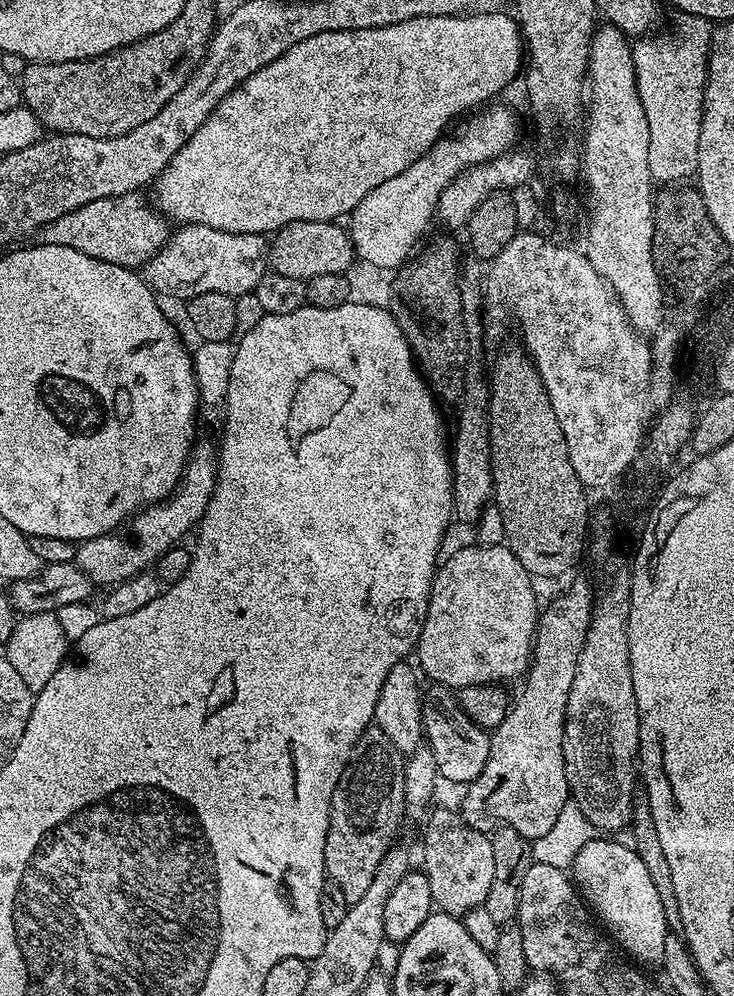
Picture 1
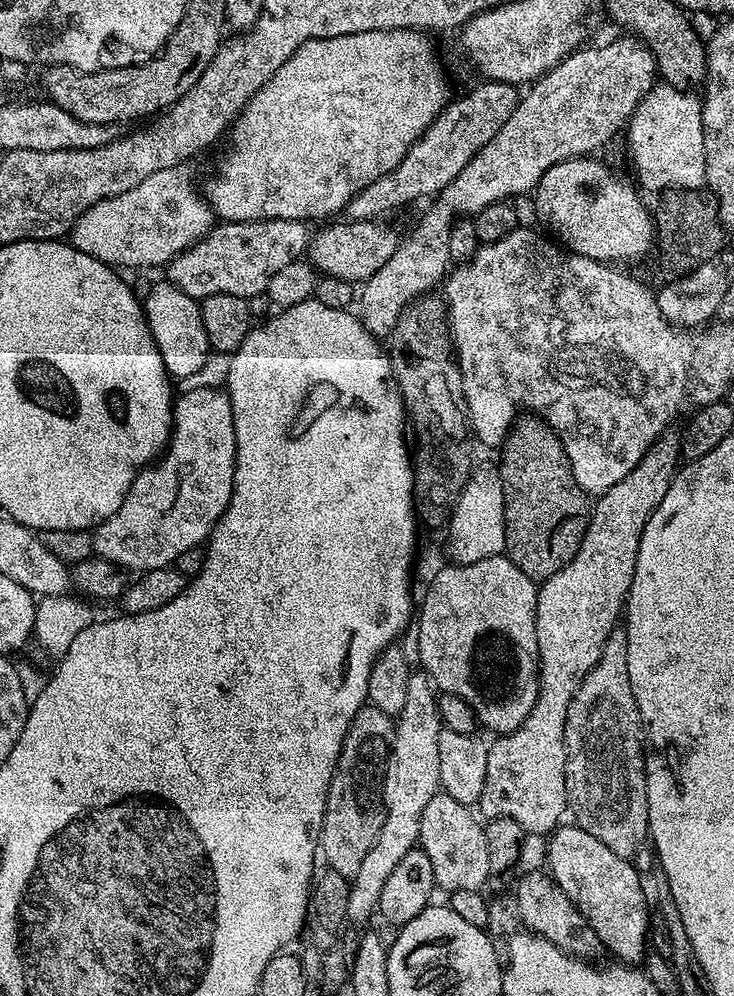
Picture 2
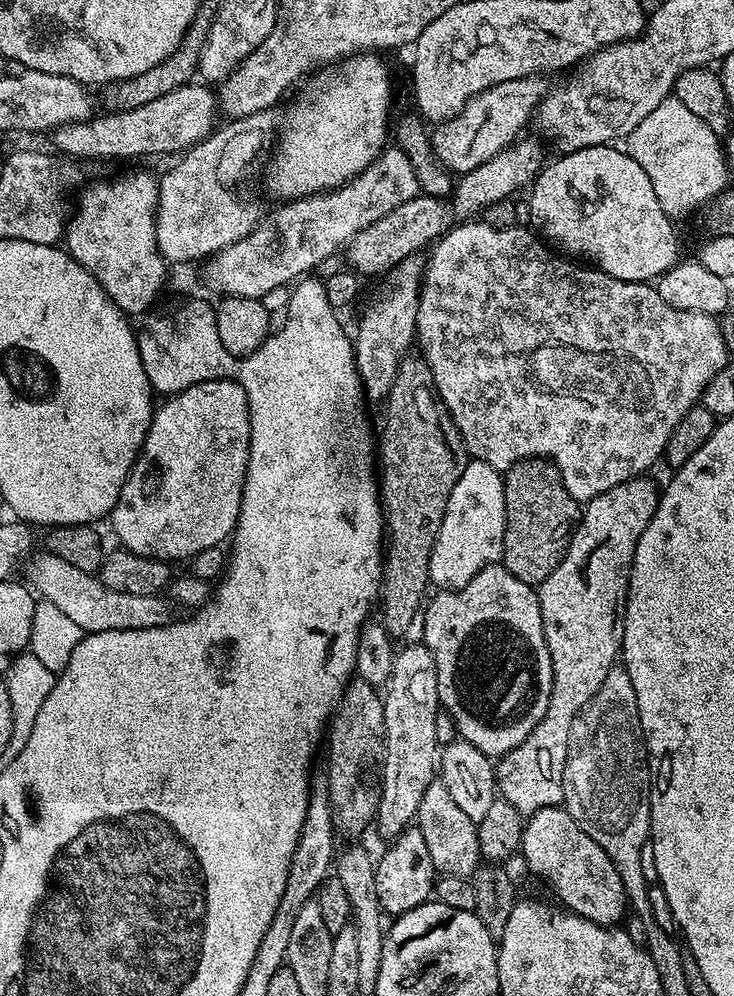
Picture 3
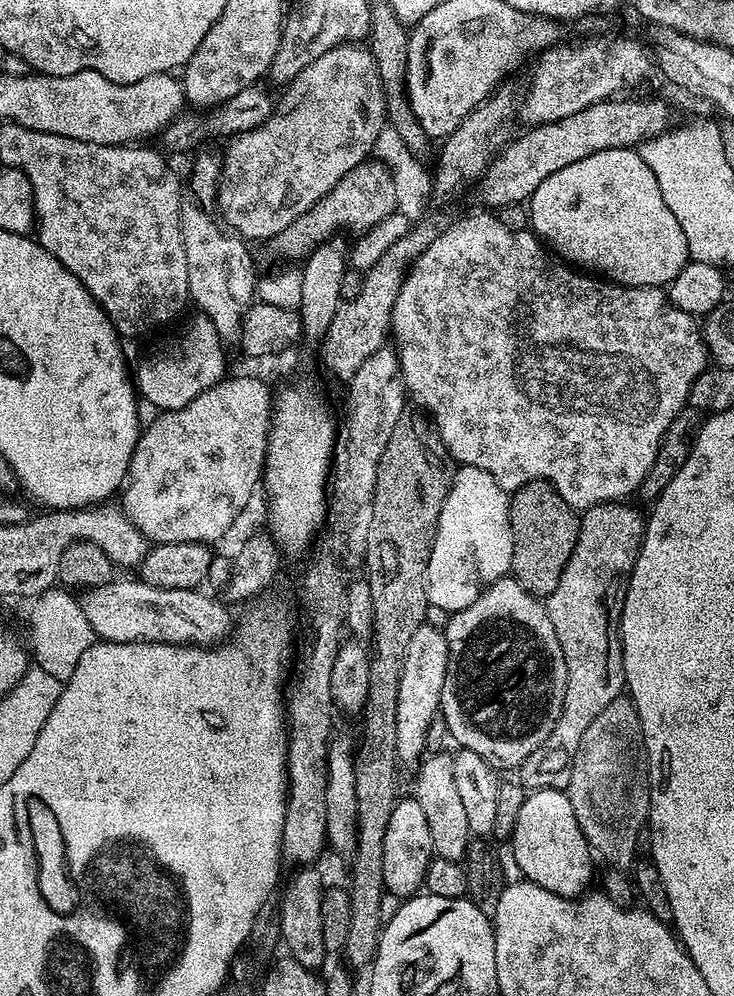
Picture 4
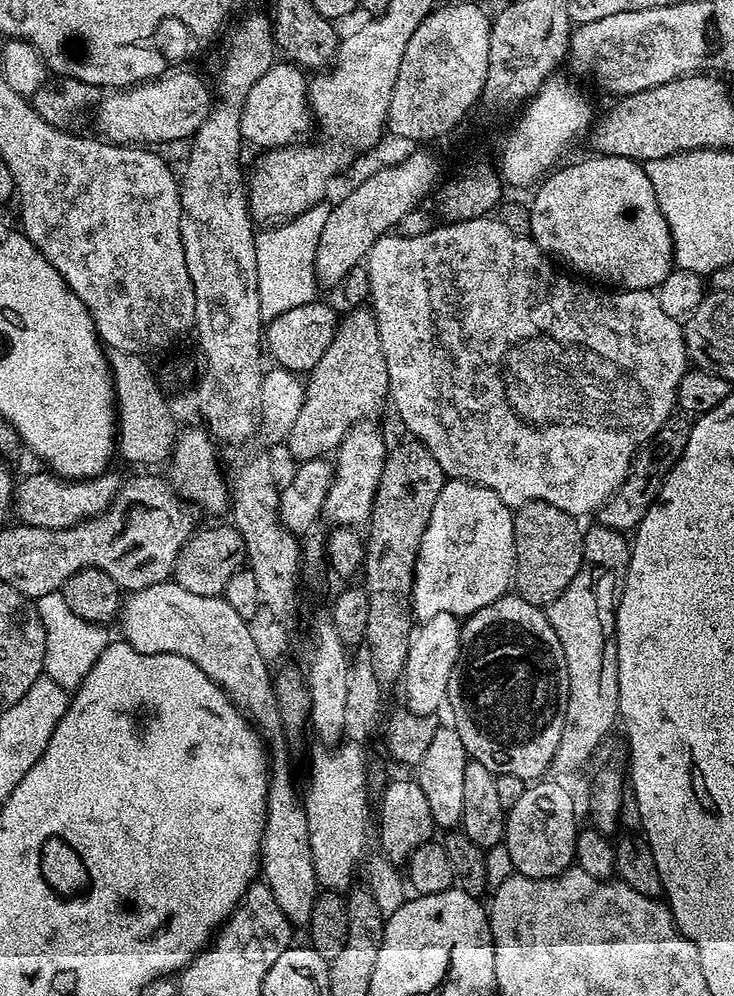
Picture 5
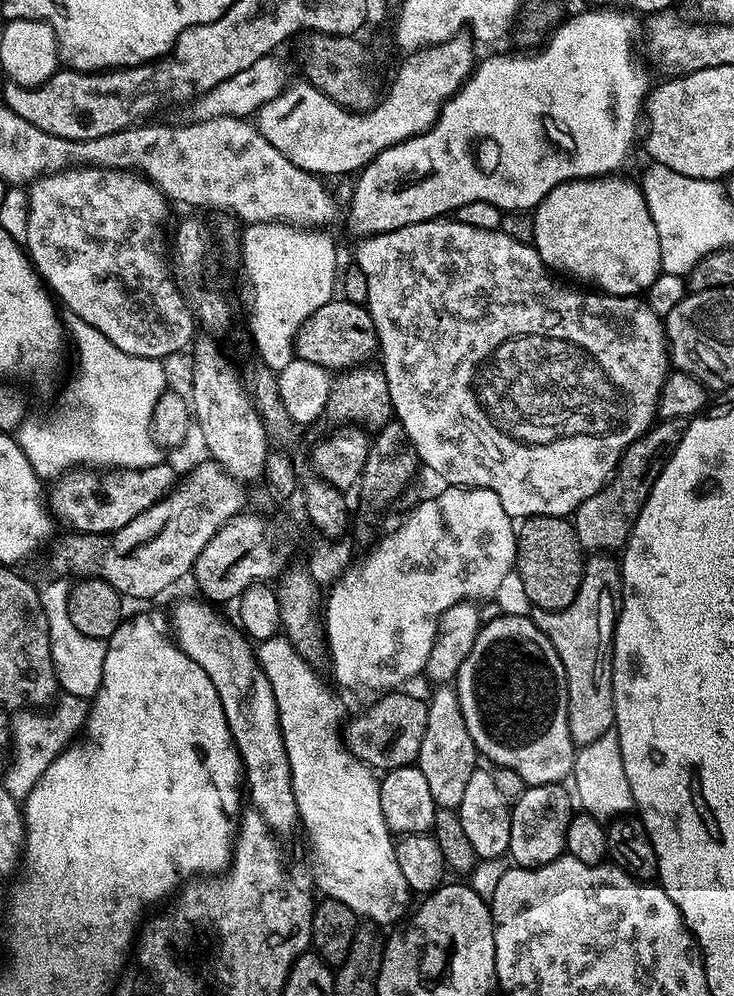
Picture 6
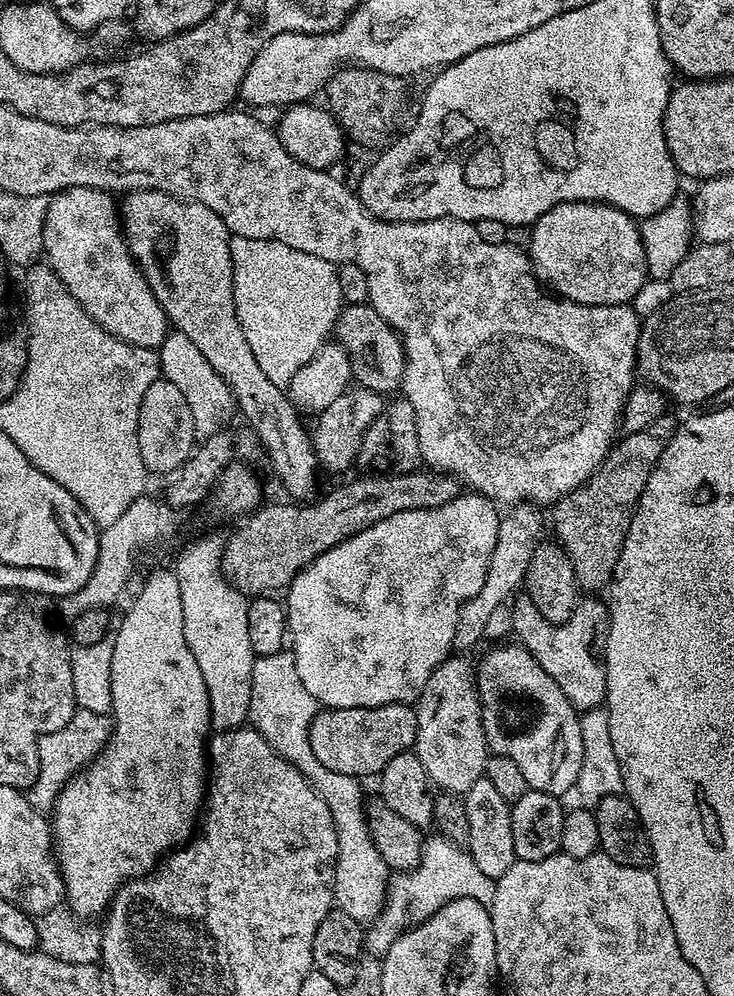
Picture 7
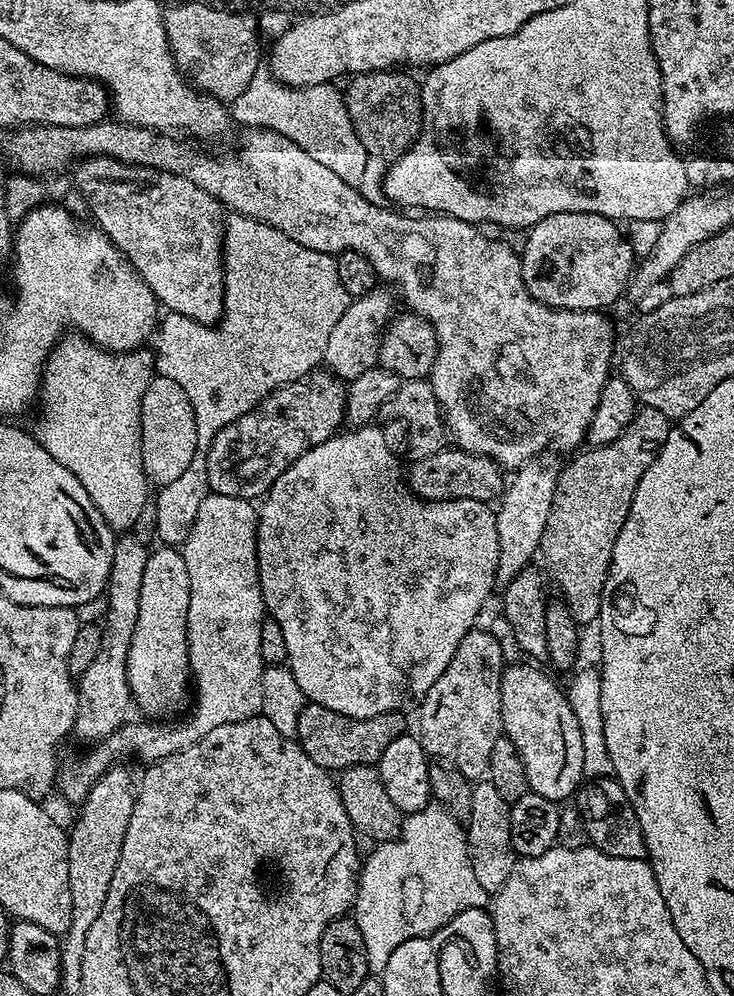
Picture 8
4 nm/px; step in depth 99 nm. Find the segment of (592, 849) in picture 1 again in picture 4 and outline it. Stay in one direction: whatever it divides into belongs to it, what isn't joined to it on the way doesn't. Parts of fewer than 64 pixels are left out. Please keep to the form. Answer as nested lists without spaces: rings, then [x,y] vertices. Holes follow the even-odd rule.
[[[558,788],[529,791],[522,802],[522,810],[518,810],[510,845],[523,879],[542,886],[542,890],[575,898],[591,889],[588,887],[592,884],[594,853],[582,834],[582,826],[578,826],[578,818],[574,818],[574,806],[570,806],[567,791]]]

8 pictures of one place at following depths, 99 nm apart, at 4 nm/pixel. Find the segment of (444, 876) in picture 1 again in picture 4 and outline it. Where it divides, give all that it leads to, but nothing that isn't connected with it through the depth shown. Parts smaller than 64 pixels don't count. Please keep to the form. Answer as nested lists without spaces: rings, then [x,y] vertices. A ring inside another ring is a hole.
[[[441,750],[425,755],[419,761],[420,769],[416,772],[416,792],[414,798],[426,814],[430,825],[430,842],[436,856],[447,860],[463,861],[468,852],[468,845],[473,839],[470,825],[466,818],[466,809],[462,806],[458,789],[454,782],[454,762],[447,751]]]

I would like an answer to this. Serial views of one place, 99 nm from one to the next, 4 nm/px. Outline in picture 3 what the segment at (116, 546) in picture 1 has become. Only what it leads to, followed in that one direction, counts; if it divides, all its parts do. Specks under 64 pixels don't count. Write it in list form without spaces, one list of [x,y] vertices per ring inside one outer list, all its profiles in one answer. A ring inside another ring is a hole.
[[[221,379],[214,381],[198,382],[197,385],[190,386],[178,392],[176,395],[169,395],[165,399],[164,405],[157,407],[152,413],[152,421],[148,427],[148,433],[144,439],[144,445],[140,448],[140,454],[136,457],[134,466],[126,478],[126,482],[120,491],[118,502],[113,506],[110,513],[112,528],[116,531],[116,536],[120,539],[119,547],[125,552],[133,552],[146,558],[155,560],[176,560],[187,561],[196,556],[202,550],[221,547],[231,537],[236,530],[238,514],[240,513],[240,503],[242,502],[242,490],[244,489],[244,479],[246,478],[246,466],[248,465],[248,455],[250,454],[250,418],[248,417],[248,403],[246,394],[242,386],[235,379]]]

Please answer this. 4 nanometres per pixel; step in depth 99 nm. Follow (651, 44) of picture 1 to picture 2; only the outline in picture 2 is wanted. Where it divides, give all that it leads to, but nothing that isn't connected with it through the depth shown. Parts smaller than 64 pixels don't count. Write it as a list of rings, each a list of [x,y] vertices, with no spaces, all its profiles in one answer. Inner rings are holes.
[[[657,82],[642,98],[626,125],[628,148],[632,151],[635,179],[645,193],[659,194],[670,188],[704,188],[706,184],[706,142],[699,95]]]

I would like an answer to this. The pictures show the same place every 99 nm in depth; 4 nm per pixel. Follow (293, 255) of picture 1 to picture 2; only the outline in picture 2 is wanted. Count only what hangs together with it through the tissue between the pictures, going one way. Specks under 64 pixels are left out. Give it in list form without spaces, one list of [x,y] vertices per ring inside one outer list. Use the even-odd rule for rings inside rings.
[[[345,219],[343,223],[329,223],[324,226],[329,228],[322,229],[317,236],[315,233],[308,245],[307,259],[317,273],[353,282],[369,280],[386,266],[386,262],[390,262],[390,256],[401,244],[401,233],[396,233],[388,224],[380,224],[384,222]]]

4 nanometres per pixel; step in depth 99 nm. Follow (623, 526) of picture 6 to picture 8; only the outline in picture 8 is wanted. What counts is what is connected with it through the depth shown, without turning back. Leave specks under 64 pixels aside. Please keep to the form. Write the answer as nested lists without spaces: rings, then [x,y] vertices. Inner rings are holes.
[[[643,406],[637,407],[634,418],[606,446],[589,447],[588,452],[581,451],[581,456],[573,455],[569,464],[560,469],[560,477],[554,486],[554,502],[550,502],[550,514],[546,518],[546,526],[542,530],[542,542],[539,555],[544,556],[556,584],[560,587],[559,595],[576,619],[577,625],[584,626],[597,619],[600,614],[600,603],[604,593],[604,583],[608,577],[610,558],[614,554],[614,542],[618,542],[618,534],[626,522],[626,514],[630,514],[630,502],[634,502],[634,490],[638,490],[638,482],[642,482],[642,474],[650,470],[656,455],[662,450],[670,431],[670,421],[662,410],[654,410]]]

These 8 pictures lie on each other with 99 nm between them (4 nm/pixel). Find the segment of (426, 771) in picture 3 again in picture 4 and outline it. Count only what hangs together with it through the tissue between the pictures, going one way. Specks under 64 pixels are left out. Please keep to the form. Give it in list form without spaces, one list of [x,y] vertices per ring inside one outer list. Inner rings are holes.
[[[426,622],[414,630],[410,646],[406,649],[406,662],[402,662],[402,680],[398,682],[398,724],[396,726],[396,759],[419,761],[426,752],[426,734],[430,722],[440,710],[442,682],[446,682],[448,647],[443,631]]]

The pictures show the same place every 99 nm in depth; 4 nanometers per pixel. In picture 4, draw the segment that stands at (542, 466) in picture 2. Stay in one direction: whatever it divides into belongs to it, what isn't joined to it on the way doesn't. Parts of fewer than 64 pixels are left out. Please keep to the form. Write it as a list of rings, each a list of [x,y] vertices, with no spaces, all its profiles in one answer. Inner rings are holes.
[[[532,480],[511,493],[508,505],[510,530],[514,534],[511,575],[531,596],[547,598],[554,586],[558,586],[566,562],[570,562],[570,554],[580,533],[580,516],[547,480]]]

